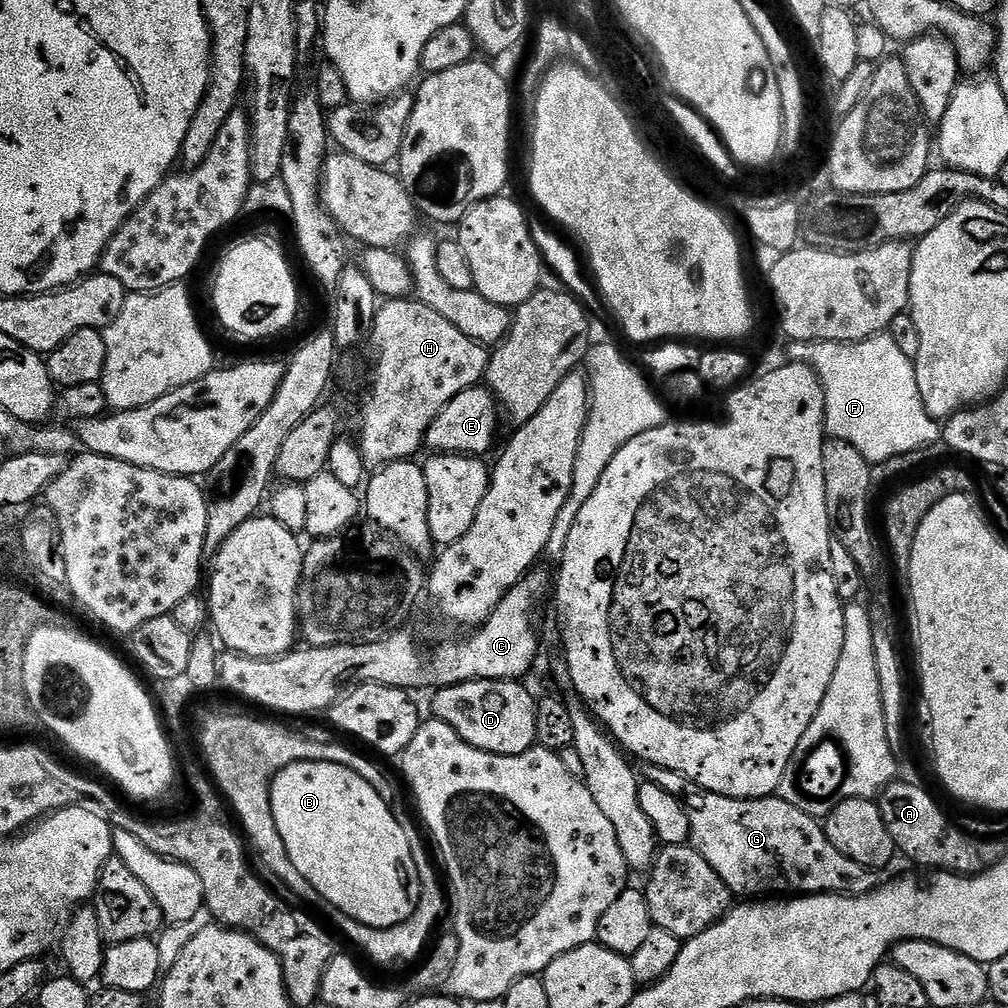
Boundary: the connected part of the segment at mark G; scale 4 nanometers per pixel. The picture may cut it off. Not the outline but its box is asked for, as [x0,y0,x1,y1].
[642,764,878,898]

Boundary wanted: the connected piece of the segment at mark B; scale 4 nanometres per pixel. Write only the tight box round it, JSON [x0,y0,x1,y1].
[270,762,418,930]

